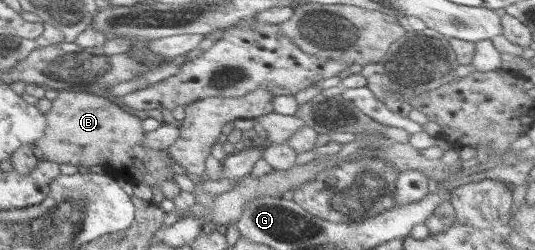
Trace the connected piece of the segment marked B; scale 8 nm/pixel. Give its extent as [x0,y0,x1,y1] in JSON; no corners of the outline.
[31,90,179,200]

